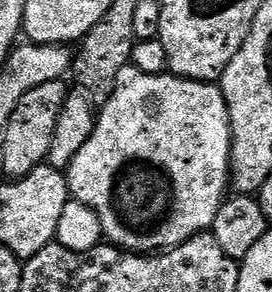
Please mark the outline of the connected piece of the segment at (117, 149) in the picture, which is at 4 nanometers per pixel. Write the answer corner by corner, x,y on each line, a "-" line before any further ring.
127,66
124,70
120,70
112,94
104,101
97,113
92,138
88,138
88,142
84,142
80,154
76,154
76,158
72,158
69,168
65,169
70,195
97,214
103,237
115,248
139,254
157,254
167,248
175,248
177,244
182,244
185,240
190,240
191,237
205,233
214,227
214,219
223,200
227,199
228,185
231,183
230,137
228,106
224,102
224,94
217,83
183,80
182,77
173,74
160,76
144,74
144,70
136,70
133,66

